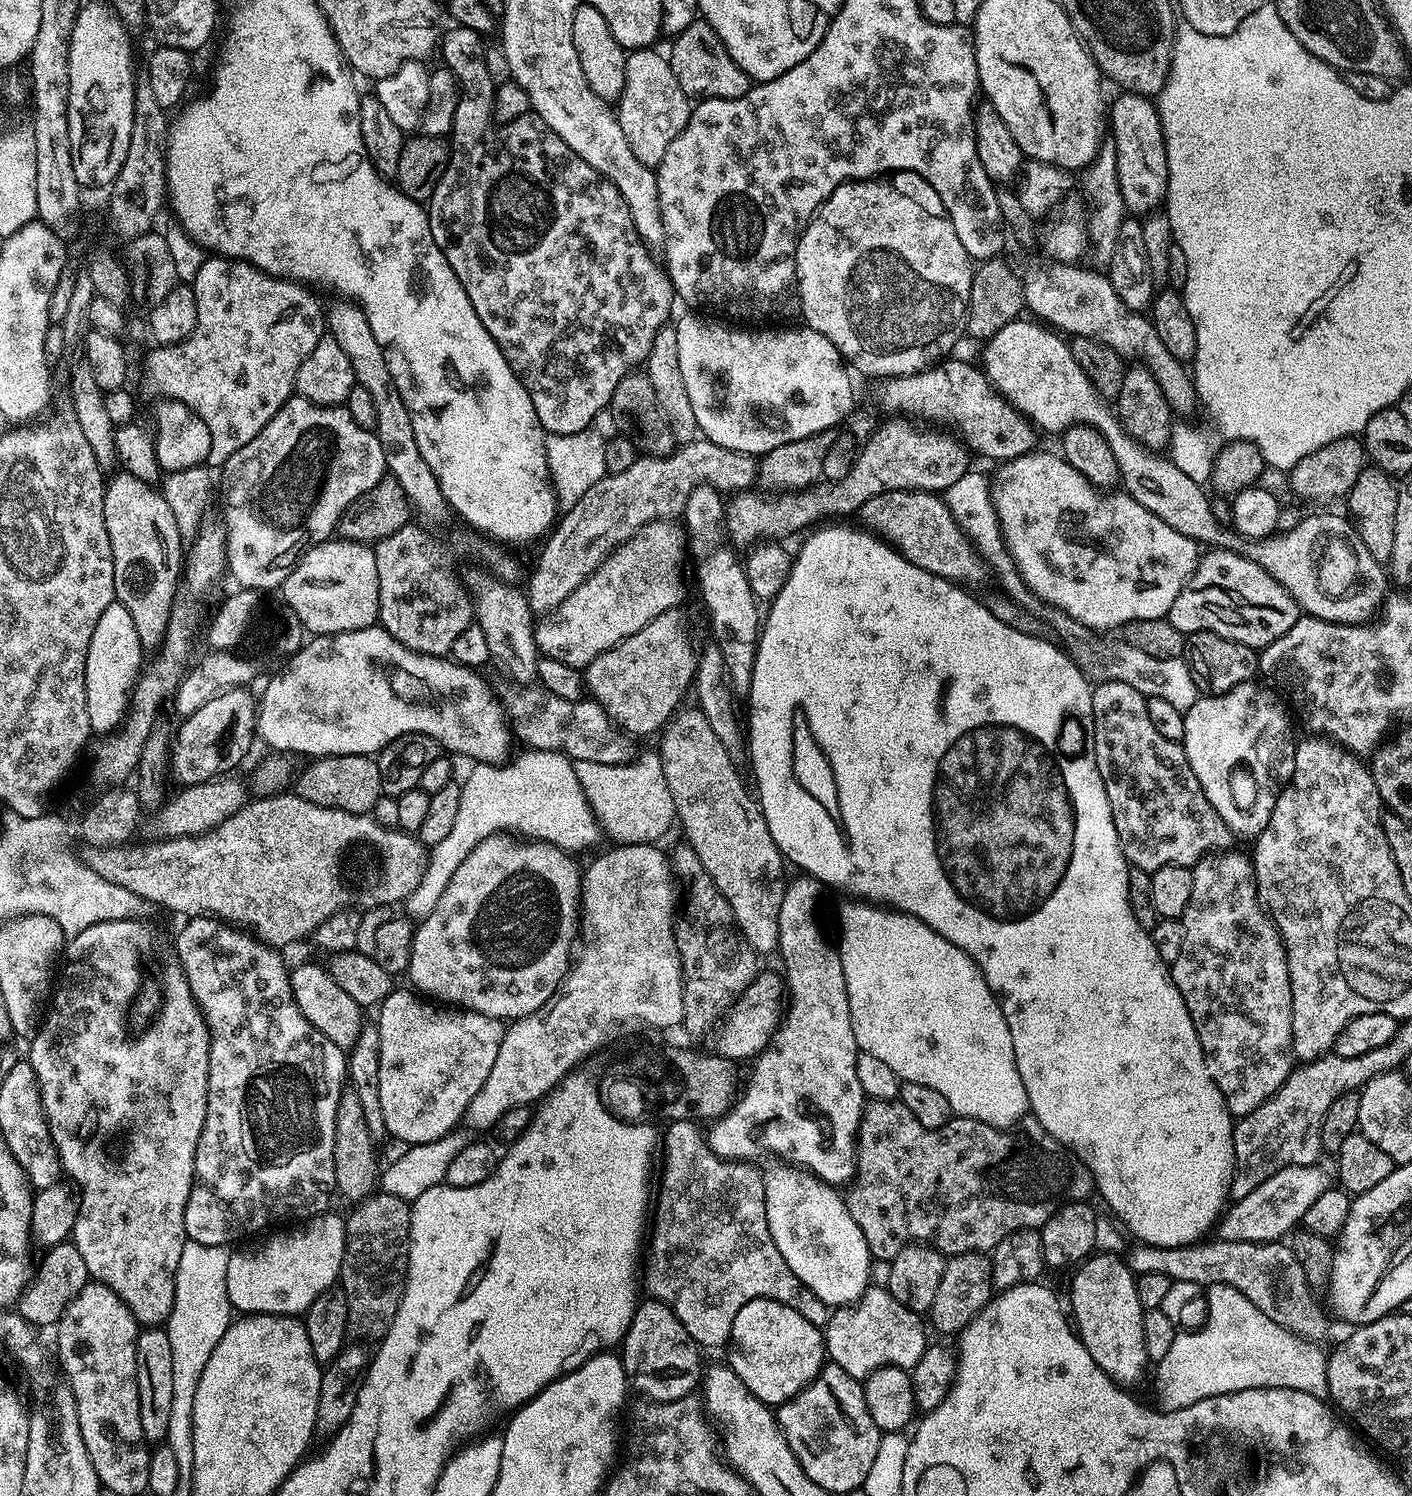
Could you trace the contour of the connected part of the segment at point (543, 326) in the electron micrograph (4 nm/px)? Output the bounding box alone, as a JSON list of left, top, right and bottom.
[426,112,674,434]

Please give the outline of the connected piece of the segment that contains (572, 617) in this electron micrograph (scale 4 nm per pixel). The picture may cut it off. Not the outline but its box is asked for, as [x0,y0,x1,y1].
[534,520,685,670]

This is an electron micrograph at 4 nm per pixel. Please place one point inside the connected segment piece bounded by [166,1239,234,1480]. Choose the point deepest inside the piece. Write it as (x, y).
(202, 1311)

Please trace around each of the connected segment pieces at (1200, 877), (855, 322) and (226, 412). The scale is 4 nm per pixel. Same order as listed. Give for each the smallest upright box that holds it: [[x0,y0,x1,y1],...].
[[1170,850,1294,1118],[795,172,974,378],[148,254,326,466]]

